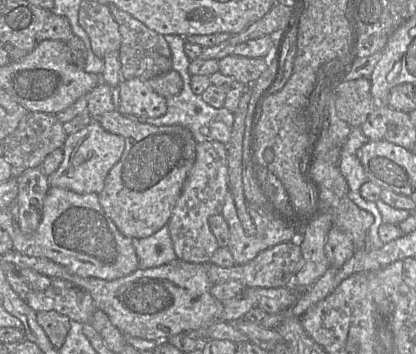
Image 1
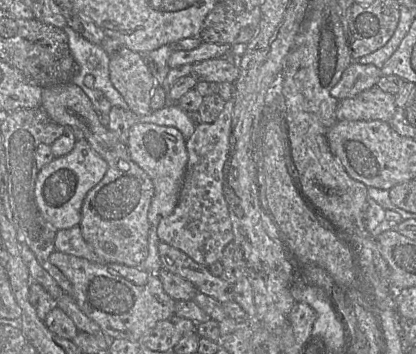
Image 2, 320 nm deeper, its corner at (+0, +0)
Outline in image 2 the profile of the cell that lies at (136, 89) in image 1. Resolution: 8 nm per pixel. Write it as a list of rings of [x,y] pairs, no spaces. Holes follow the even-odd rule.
[[[138,122],[129,131],[127,149],[130,158],[148,174],[154,185],[154,196],[148,211],[152,228],[157,229],[160,221],[177,206],[188,161],[185,141],[177,128],[153,123]]]

